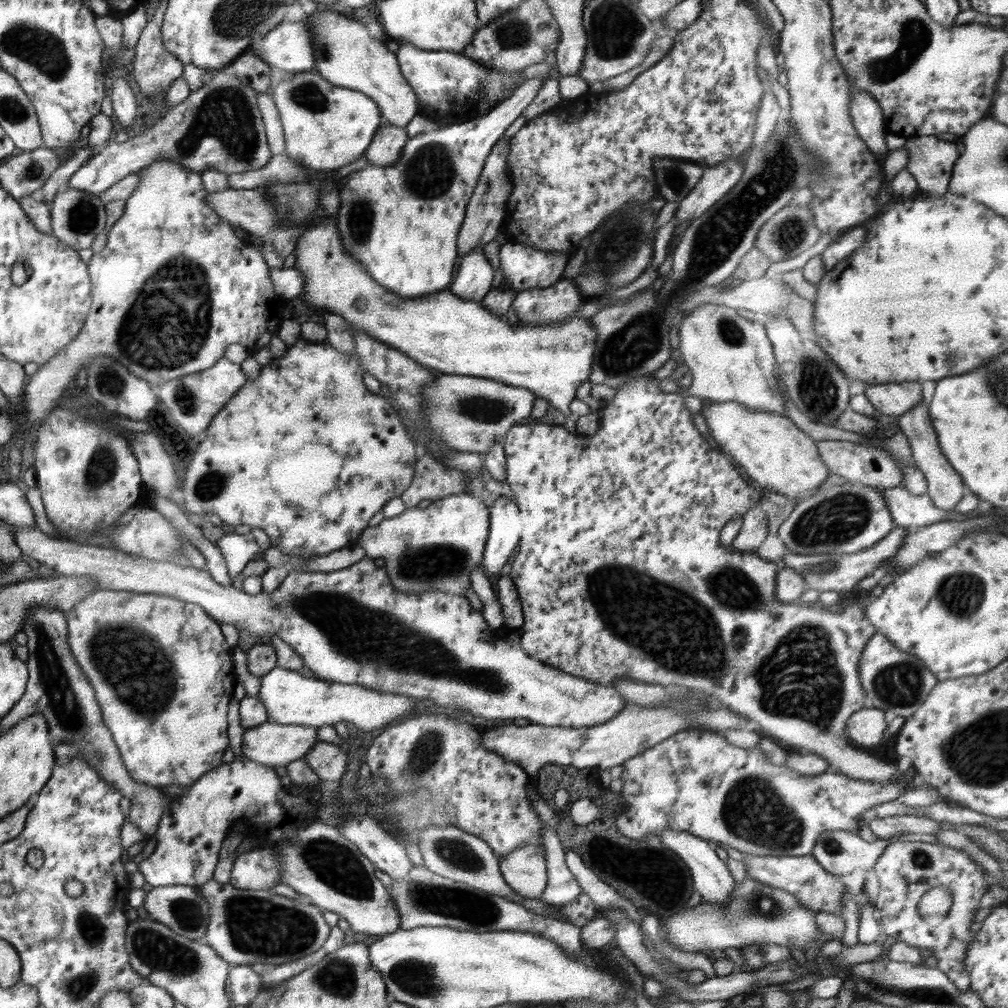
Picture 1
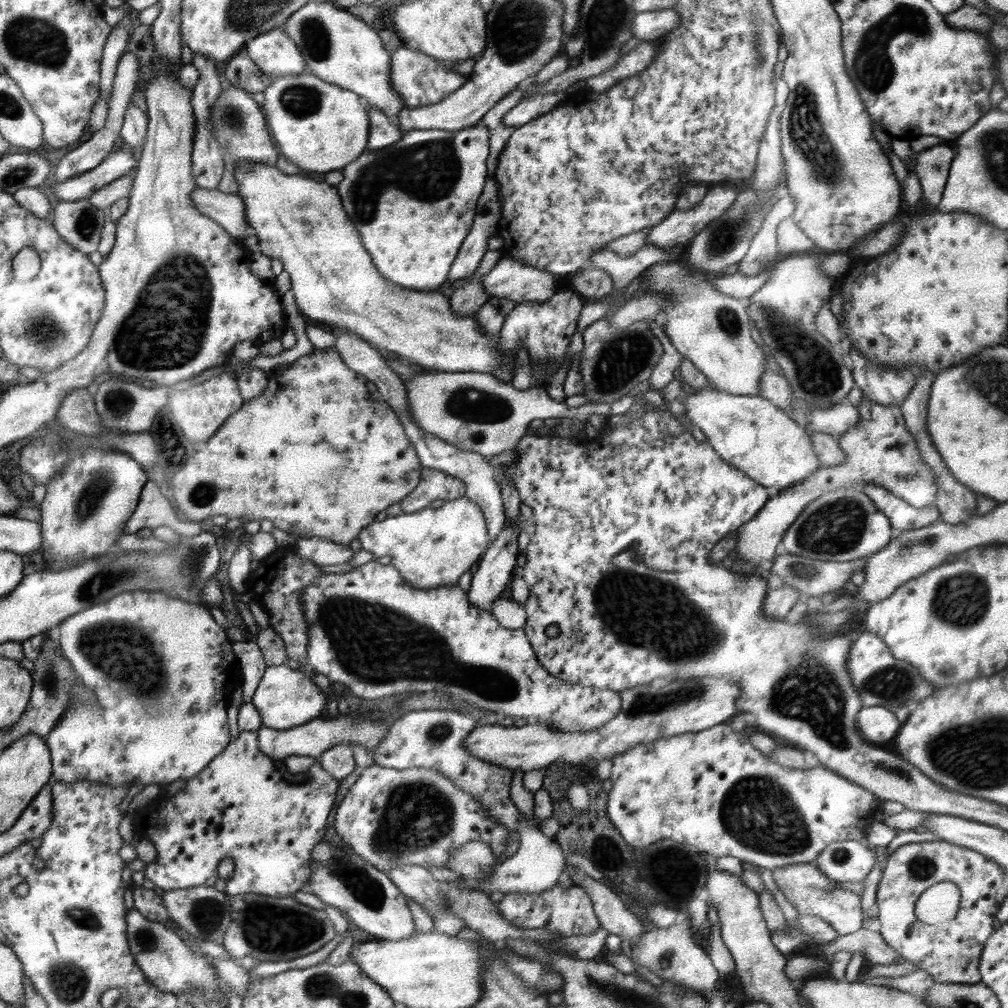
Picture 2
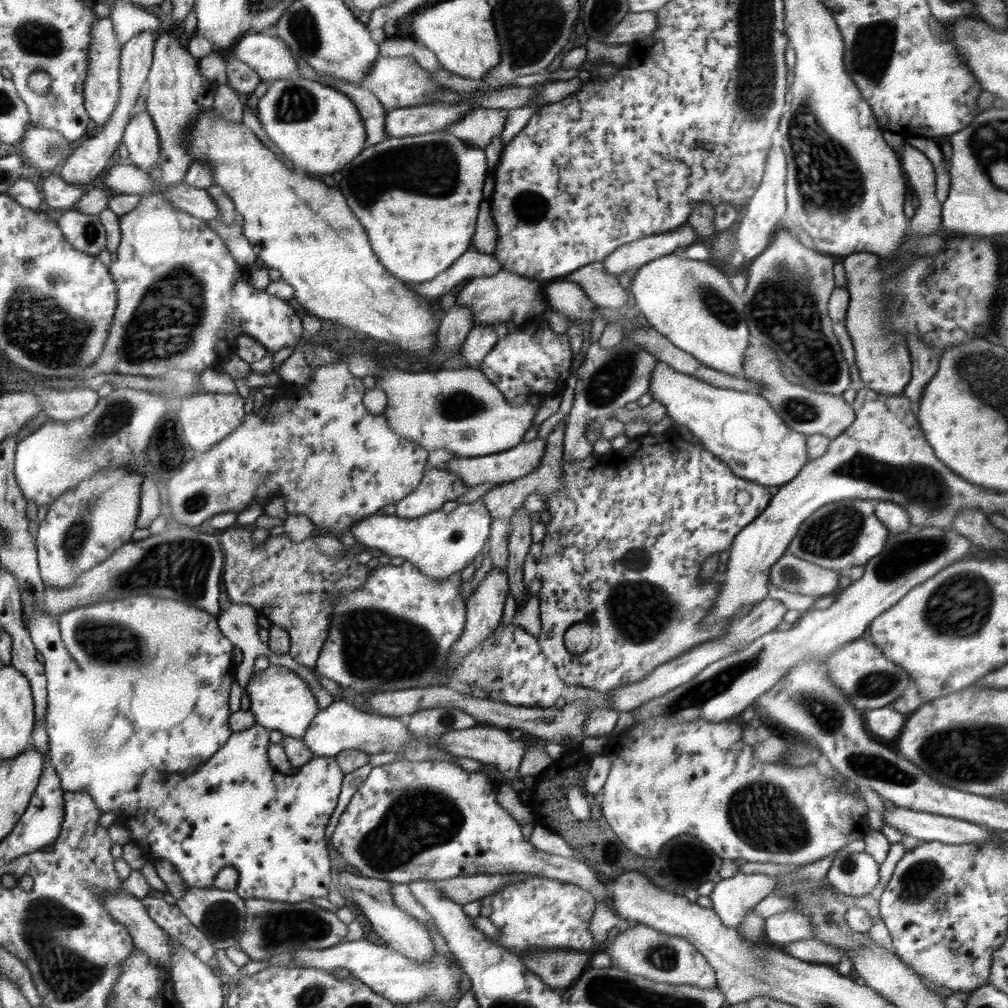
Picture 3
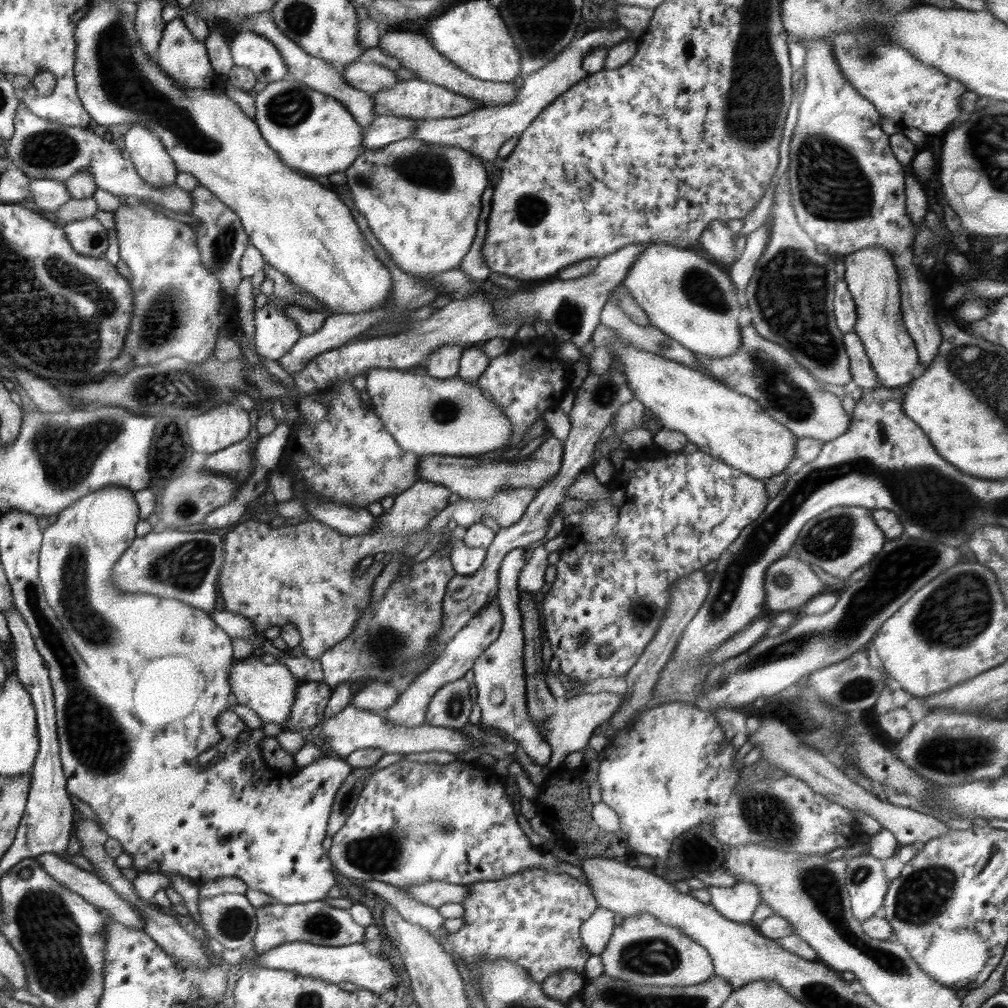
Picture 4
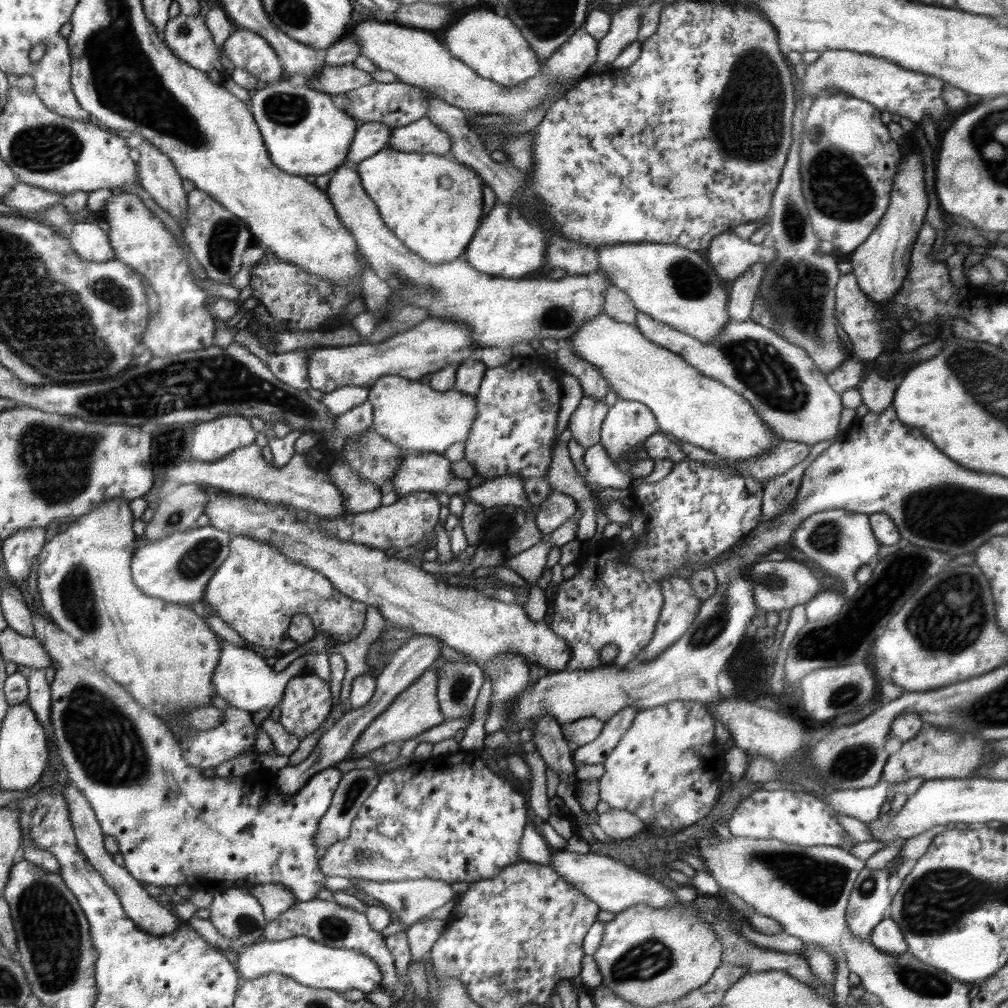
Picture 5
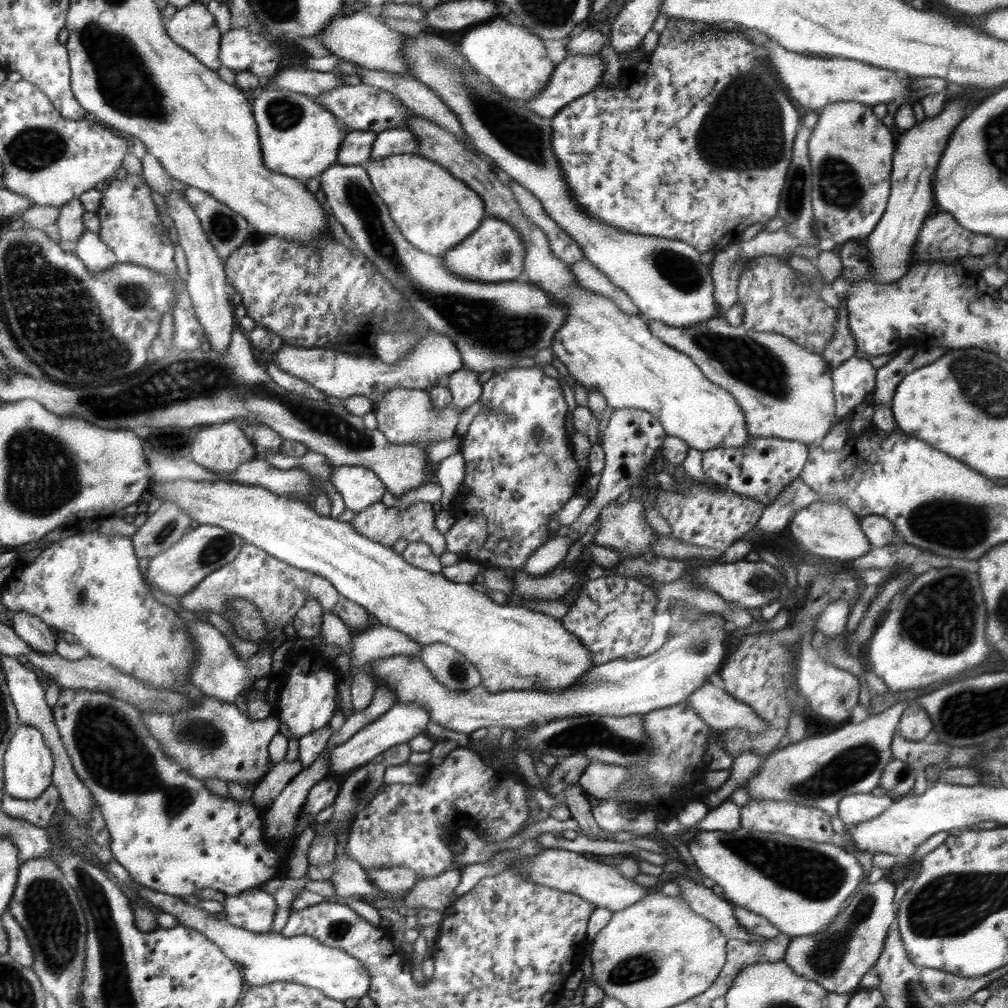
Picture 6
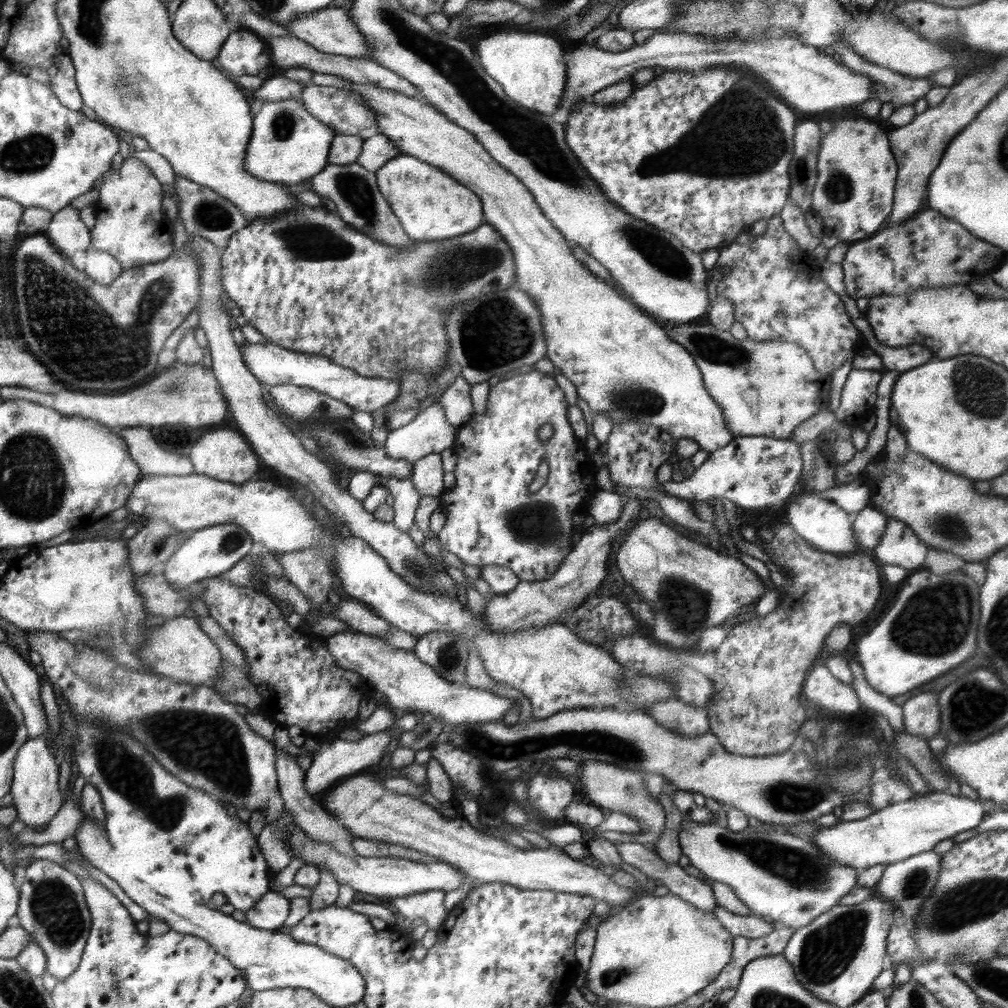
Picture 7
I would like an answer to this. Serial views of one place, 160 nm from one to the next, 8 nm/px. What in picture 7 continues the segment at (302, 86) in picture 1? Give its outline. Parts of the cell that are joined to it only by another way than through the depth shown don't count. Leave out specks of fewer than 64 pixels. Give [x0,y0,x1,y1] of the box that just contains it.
[245,99,336,184]

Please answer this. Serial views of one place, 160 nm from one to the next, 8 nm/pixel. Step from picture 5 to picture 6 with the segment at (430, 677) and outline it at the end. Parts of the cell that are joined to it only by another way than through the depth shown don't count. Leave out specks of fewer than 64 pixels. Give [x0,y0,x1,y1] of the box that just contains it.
[329,701,431,777]

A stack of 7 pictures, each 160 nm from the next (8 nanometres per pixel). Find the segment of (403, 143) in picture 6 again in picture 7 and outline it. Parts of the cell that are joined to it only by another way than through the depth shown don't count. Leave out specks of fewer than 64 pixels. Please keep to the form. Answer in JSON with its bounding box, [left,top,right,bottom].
[355,133,401,172]

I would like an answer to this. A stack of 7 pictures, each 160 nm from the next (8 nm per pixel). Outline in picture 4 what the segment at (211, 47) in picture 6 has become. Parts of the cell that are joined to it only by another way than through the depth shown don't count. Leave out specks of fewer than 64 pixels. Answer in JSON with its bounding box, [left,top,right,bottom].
[156,16,227,95]

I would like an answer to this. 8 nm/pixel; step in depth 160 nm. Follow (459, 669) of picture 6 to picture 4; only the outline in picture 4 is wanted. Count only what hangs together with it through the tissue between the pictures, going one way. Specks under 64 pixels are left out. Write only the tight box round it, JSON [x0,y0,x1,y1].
[426,678,475,729]

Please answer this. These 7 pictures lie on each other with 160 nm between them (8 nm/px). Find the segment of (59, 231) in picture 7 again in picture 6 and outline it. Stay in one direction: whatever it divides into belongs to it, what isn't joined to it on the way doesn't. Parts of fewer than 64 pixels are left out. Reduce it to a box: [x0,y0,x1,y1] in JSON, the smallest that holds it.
[55,198,85,253]

